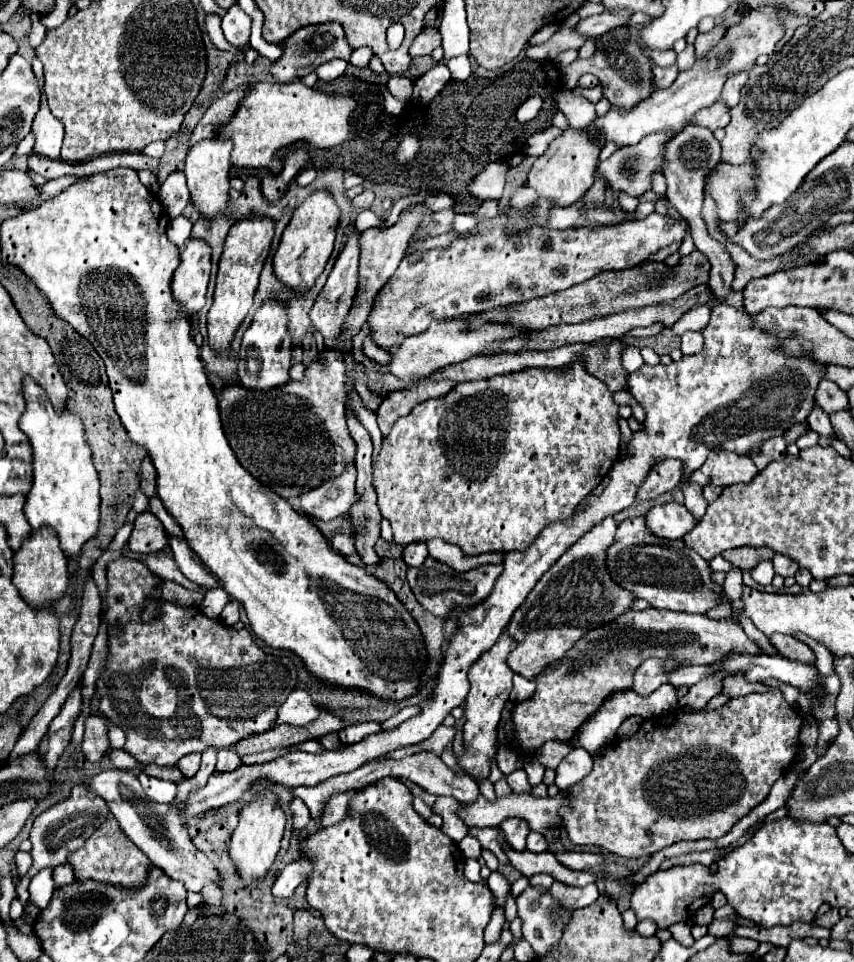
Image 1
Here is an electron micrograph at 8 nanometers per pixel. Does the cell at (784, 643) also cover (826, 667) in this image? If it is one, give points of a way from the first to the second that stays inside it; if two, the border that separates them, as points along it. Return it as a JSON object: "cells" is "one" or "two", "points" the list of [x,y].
{"cells":"two","points":[[803,642],[804,644],[807,644],[812,649],[812,652],[814,652],[814,654],[816,655],[815,663]]}

